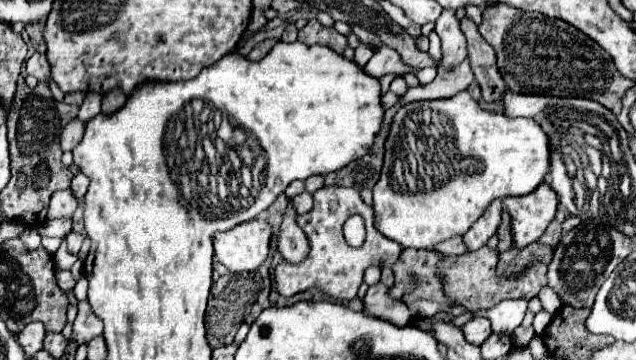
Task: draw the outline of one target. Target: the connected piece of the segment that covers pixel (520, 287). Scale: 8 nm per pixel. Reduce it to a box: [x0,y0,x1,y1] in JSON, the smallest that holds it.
[436,247,548,311]

